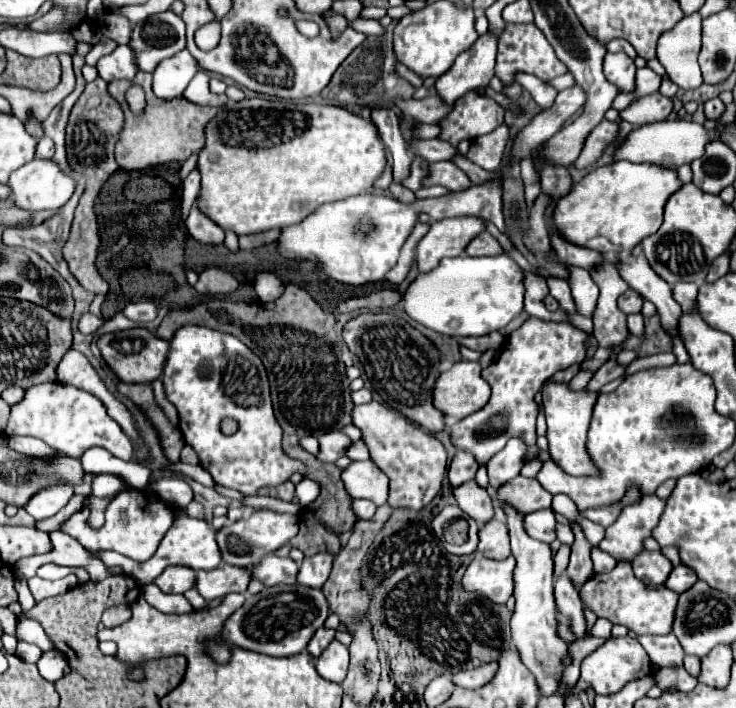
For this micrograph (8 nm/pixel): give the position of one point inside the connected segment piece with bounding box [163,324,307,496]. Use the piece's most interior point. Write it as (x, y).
(209, 374)

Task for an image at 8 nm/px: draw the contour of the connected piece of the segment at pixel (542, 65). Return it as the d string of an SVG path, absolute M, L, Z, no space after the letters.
M531 22L531 24L505 24L501 36L499 36L499 54L495 64L495 76L503 82L503 86L515 84L515 76L519 72L533 74L545 82L561 76L567 72L567 66L555 56L551 44L543 36L543 32Z

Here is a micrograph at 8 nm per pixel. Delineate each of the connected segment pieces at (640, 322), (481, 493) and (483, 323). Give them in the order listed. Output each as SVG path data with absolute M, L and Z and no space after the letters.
M641 313L630 314L627 316L627 326L631 334L641 338L645 335L644 317Z
M475 480L453 488L453 494L455 494L459 508L465 514L469 514L479 526L483 526L487 520L491 520L495 516L491 492L487 488L481 488Z
M503 252L493 258L459 256L459 258L443 258L435 270L427 274L419 274L403 296L403 308L415 322L439 334L485 336L489 332L505 328L519 312L523 312L523 294L525 294L523 270L517 266L517 262L509 254Z

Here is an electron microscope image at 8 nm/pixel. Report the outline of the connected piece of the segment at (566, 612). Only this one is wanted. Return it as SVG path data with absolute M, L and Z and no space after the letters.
M567 576L555 578L555 602L561 616L567 616L571 620L571 632L575 632L577 638L587 636L587 620L583 616L583 602L579 598L577 588L571 584Z

